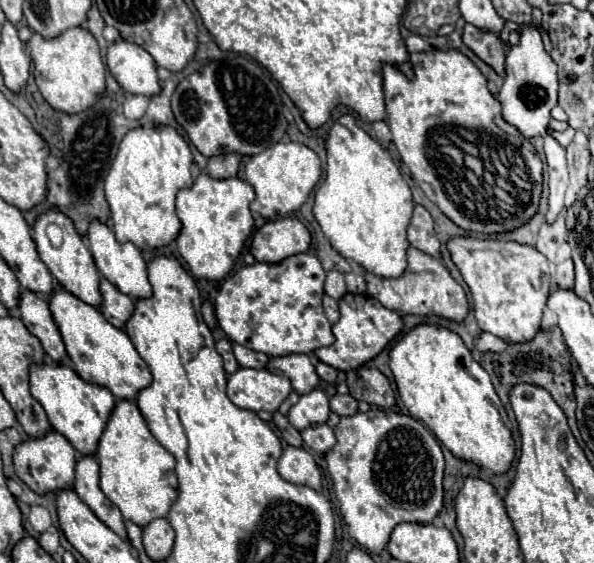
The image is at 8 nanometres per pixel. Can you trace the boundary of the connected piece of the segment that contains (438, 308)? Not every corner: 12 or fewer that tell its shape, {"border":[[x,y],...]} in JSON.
{"border":[[408,248],[400,278],[366,272],[368,294],[398,314],[462,322],[468,300],[438,258]]}

